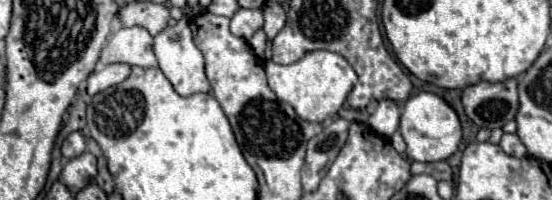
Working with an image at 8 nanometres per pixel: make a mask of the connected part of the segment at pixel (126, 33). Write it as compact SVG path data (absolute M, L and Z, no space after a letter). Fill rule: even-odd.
M121 27L115 31L101 53L103 65L125 63L131 67L155 67L157 59L153 53L153 37L145 27Z

